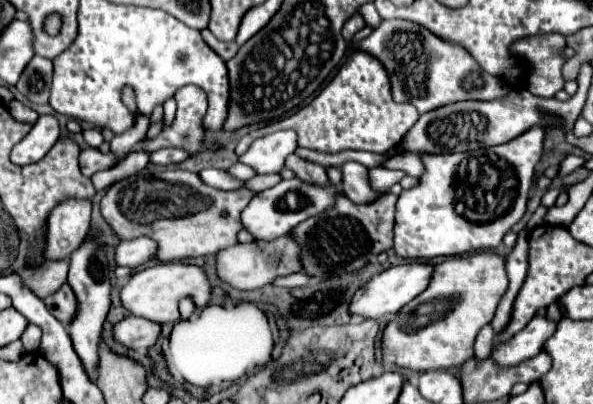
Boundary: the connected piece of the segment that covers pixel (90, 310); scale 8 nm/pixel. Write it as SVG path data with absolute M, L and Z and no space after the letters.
M88 237L80 249L76 249L76 253L72 253L70 259L70 271L68 271L68 285L74 289L76 293L76 301L78 301L78 309L76 309L76 317L70 321L68 325L68 333L72 337L72 345L88 373L88 377L94 381L96 375L96 365L100 361L98 357L98 345L100 345L100 331L102 331L102 323L106 319L106 313L110 309L110 267L106 265L106 255L102 253L102 249L98 249L98 243Z

